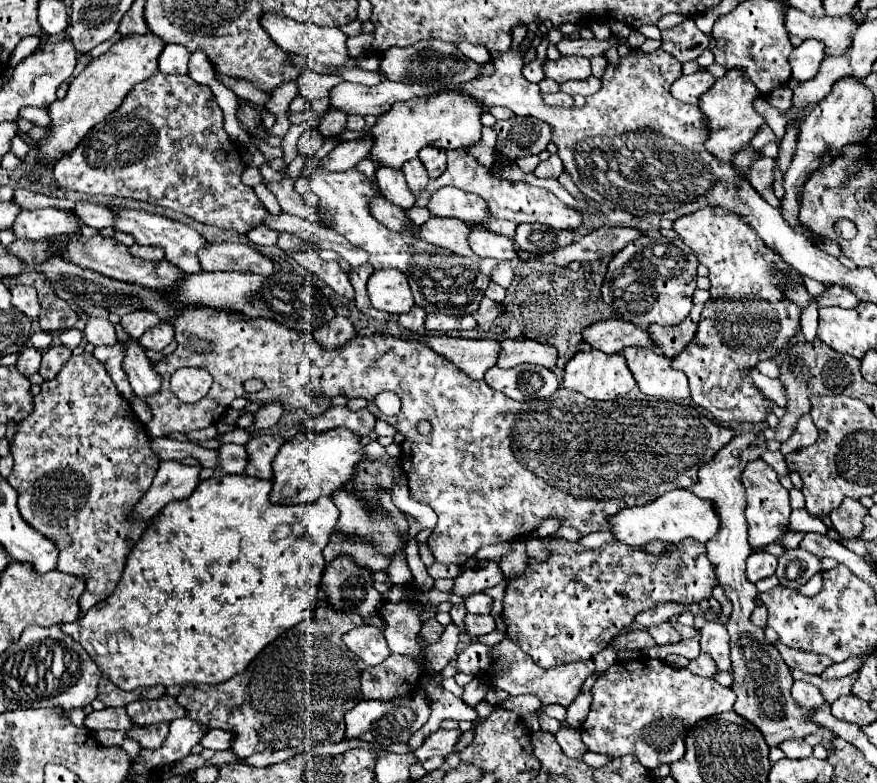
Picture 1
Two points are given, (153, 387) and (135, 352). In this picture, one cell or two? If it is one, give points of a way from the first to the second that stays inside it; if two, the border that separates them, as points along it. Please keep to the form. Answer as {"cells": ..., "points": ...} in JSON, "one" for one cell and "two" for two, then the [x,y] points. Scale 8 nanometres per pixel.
{"cells":"one","points":[[141,369]]}

